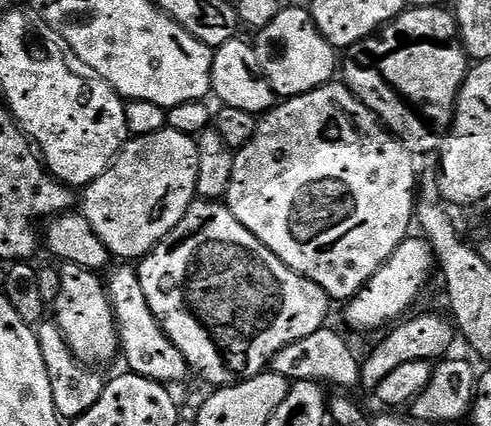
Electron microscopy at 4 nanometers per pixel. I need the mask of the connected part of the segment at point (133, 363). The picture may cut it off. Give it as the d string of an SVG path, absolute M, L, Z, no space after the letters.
M116 264L105 277L107 298L111 300L111 306L115 311L115 321L119 324L122 360L127 360L126 368L130 372L141 375L145 379L164 383L183 381L186 379L187 373L189 374L185 355L181 355L181 351L165 335L161 323L153 315L153 311L145 299L145 291L139 282L138 272L132 266L130 269L127 265L130 264Z

